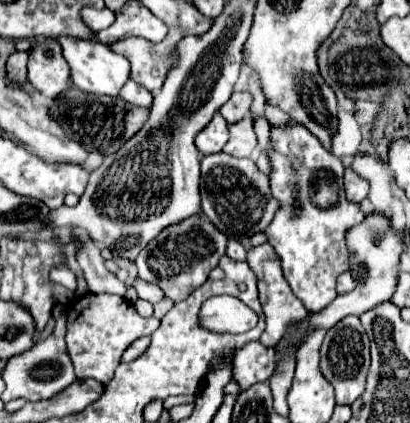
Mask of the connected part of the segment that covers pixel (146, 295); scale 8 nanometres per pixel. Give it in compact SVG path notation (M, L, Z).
M137 279L135 289L137 289L139 299L145 299L145 301L149 301L149 303L157 303L157 301L161 301L161 297L163 297L161 289L157 289L155 285L149 285L149 283L141 281L141 279Z

